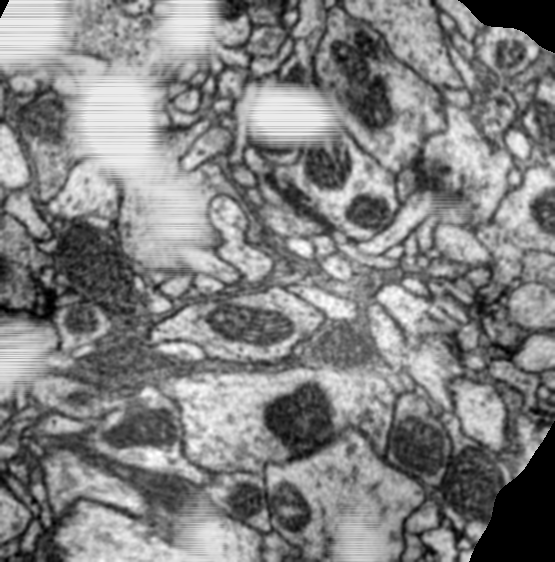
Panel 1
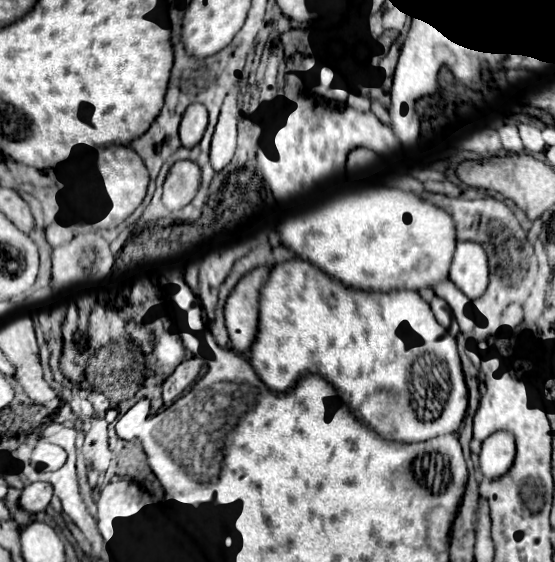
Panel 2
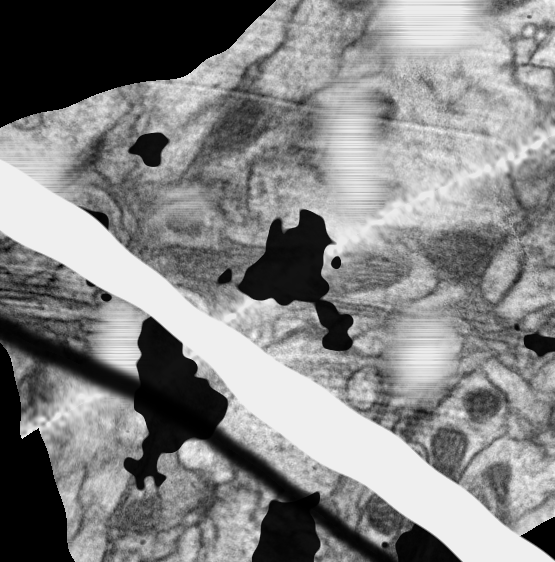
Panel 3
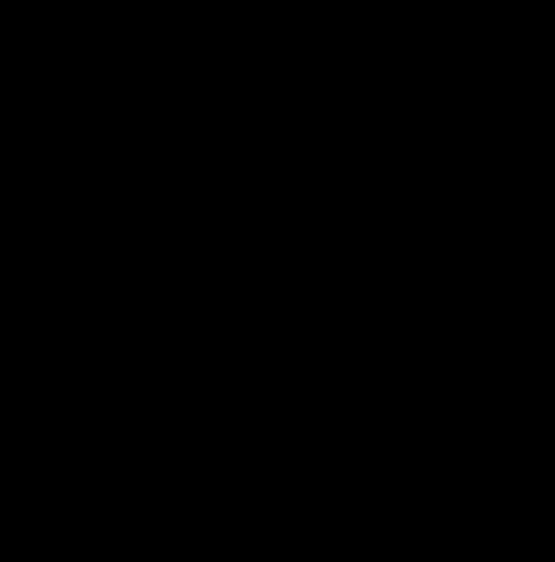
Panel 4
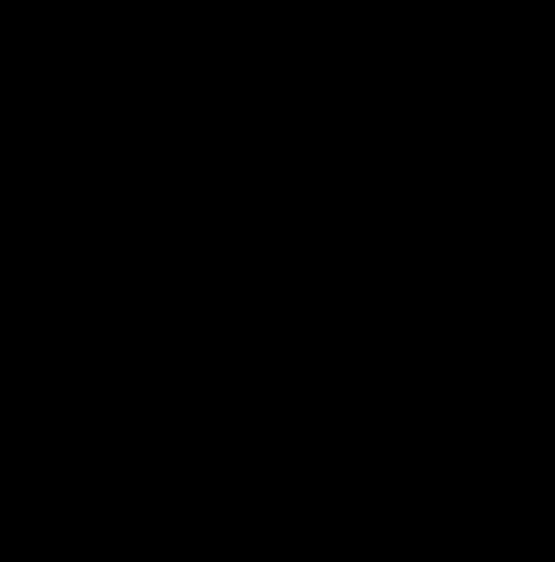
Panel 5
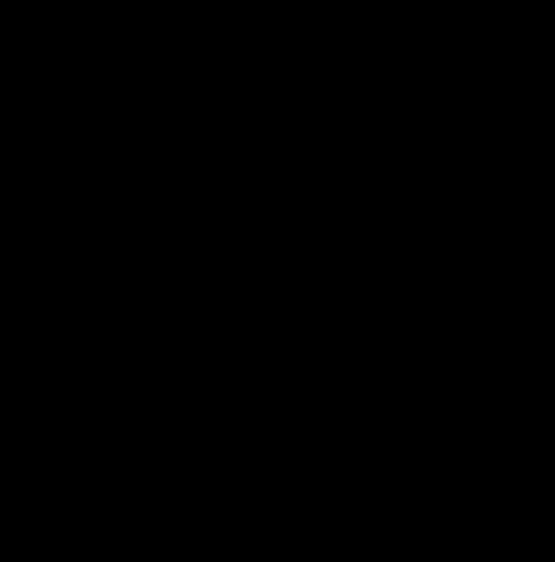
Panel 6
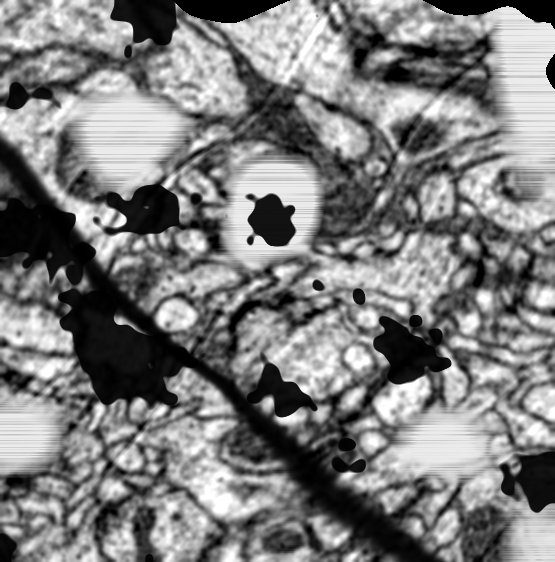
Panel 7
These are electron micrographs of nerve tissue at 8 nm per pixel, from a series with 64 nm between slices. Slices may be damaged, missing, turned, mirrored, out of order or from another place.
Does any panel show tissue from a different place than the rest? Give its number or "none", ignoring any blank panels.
2

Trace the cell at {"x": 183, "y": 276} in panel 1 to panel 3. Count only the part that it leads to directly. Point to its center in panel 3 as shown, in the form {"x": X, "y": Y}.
{"x": 284, "y": 327}

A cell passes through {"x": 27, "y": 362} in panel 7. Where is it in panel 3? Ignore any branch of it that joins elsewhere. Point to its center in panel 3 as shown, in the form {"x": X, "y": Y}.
{"x": 541, "y": 286}

